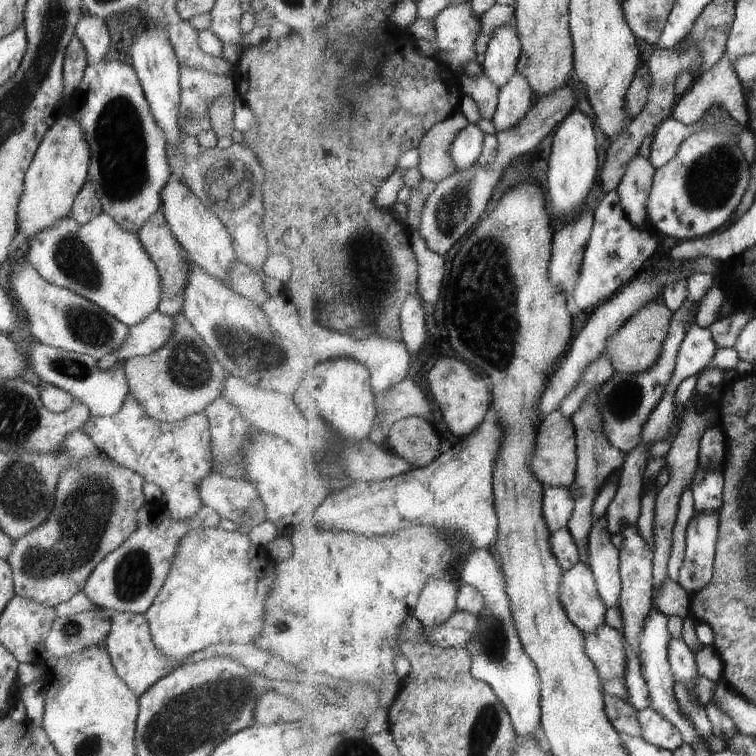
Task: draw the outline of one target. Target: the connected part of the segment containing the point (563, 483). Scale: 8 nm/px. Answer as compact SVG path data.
M556 410L537 428L536 451L533 453L532 470L546 488L570 488L577 482L579 467L578 429L573 418Z

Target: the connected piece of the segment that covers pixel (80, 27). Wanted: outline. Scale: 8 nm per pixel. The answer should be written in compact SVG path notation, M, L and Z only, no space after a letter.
M84 12L74 28L74 34L84 45L90 61L97 62L106 58L110 50L110 34L105 21Z

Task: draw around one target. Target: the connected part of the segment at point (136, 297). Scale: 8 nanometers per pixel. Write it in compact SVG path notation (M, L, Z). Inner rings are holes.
M106 213L82 225L72 216L56 220L54 228L38 232L27 245L24 258L44 280L94 302L127 327L140 324L158 311L162 285L152 258L142 248L137 234L122 230Z

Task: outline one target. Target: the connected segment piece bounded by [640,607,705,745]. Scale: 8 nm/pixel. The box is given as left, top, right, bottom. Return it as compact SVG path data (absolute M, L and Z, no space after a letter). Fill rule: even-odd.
M655 607L652 612L650 612L650 616L648 616L648 620L646 620L646 628L644 628L644 632L642 632L640 650L642 650L643 673L648 681L650 696L652 696L652 702L649 703L648 707L658 710L660 714L664 714L664 716L682 732L685 742L693 745L705 738L700 730L687 718L681 704L675 696L677 678L676 674L674 674L674 670L672 670L672 663L670 662L670 640L672 640L673 634L670 632L669 622L670 617Z

